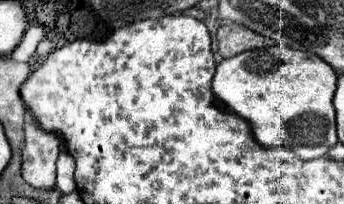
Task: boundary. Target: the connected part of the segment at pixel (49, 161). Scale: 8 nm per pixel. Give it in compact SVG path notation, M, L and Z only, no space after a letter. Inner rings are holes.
M37 122L23 126L25 144L21 150L21 176L33 188L55 186L55 162L61 140L57 134L45 132Z

